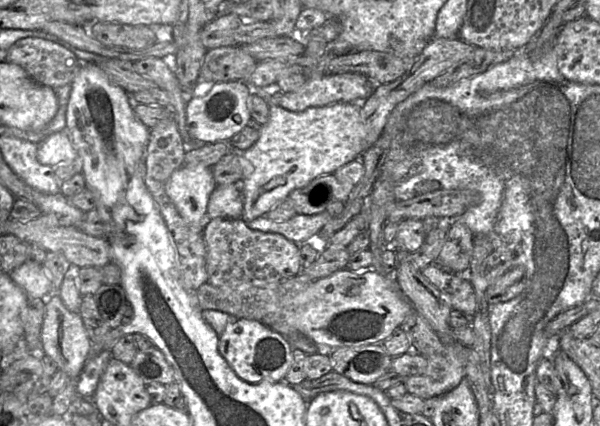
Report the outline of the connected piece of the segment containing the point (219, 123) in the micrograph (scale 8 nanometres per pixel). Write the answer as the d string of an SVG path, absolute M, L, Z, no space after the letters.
M243 81L216 82L204 95L191 97L186 104L186 124L189 135L206 143L230 141L251 119L247 107L250 96L248 84Z

